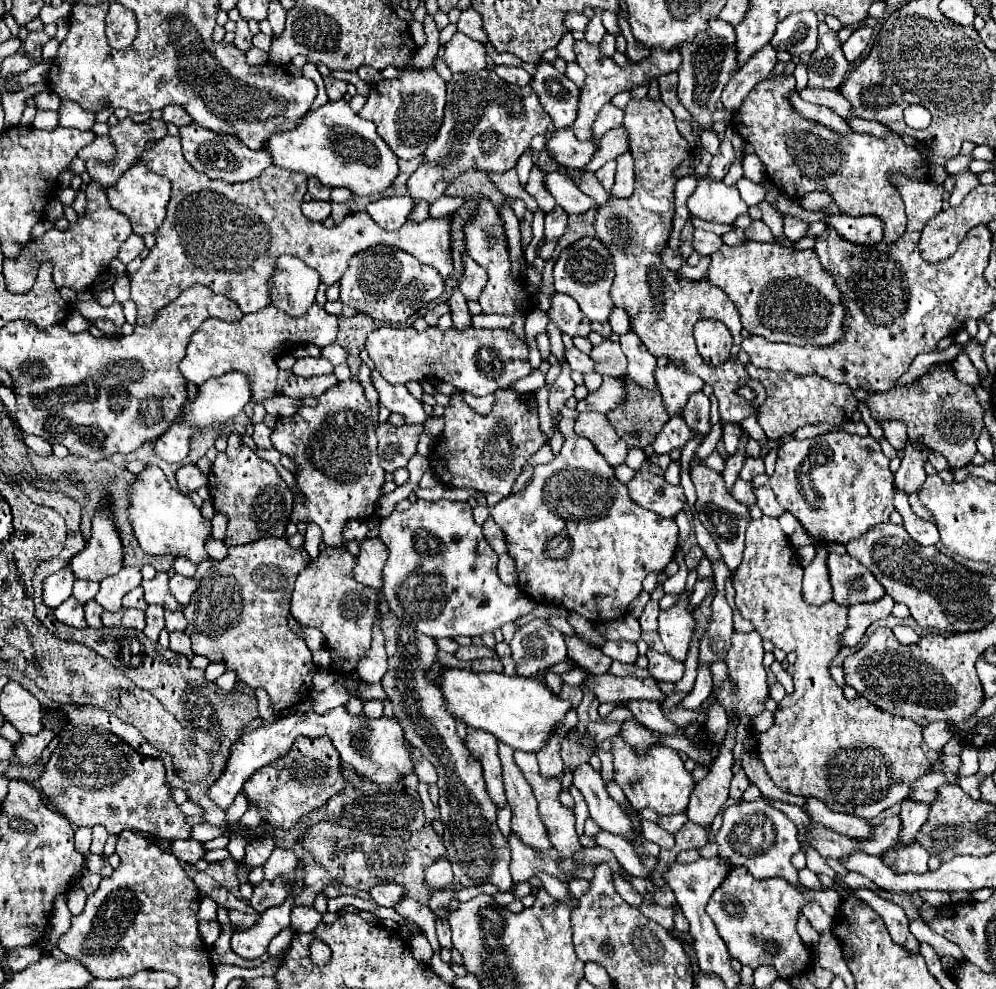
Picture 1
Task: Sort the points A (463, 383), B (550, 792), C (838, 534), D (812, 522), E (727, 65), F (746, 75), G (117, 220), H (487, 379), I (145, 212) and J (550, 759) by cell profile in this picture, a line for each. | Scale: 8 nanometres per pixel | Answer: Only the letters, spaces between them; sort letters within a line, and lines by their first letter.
A H
B
C D
E
F
G
I
J

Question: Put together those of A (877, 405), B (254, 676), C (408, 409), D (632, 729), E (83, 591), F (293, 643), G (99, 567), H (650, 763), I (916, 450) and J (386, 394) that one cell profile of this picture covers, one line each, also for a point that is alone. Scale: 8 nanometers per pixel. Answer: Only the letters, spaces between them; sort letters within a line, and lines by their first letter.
A
B F
C J
D
E
G
H
I

